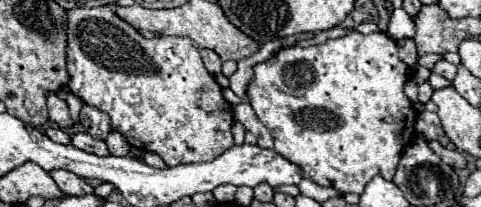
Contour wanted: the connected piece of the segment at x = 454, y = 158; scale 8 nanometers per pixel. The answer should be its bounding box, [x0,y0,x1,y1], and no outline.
[427,141,465,169]

